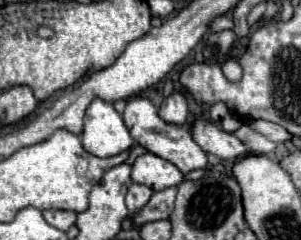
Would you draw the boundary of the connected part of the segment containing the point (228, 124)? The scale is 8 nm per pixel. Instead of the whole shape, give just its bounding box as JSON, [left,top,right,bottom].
[222,111,242,133]

